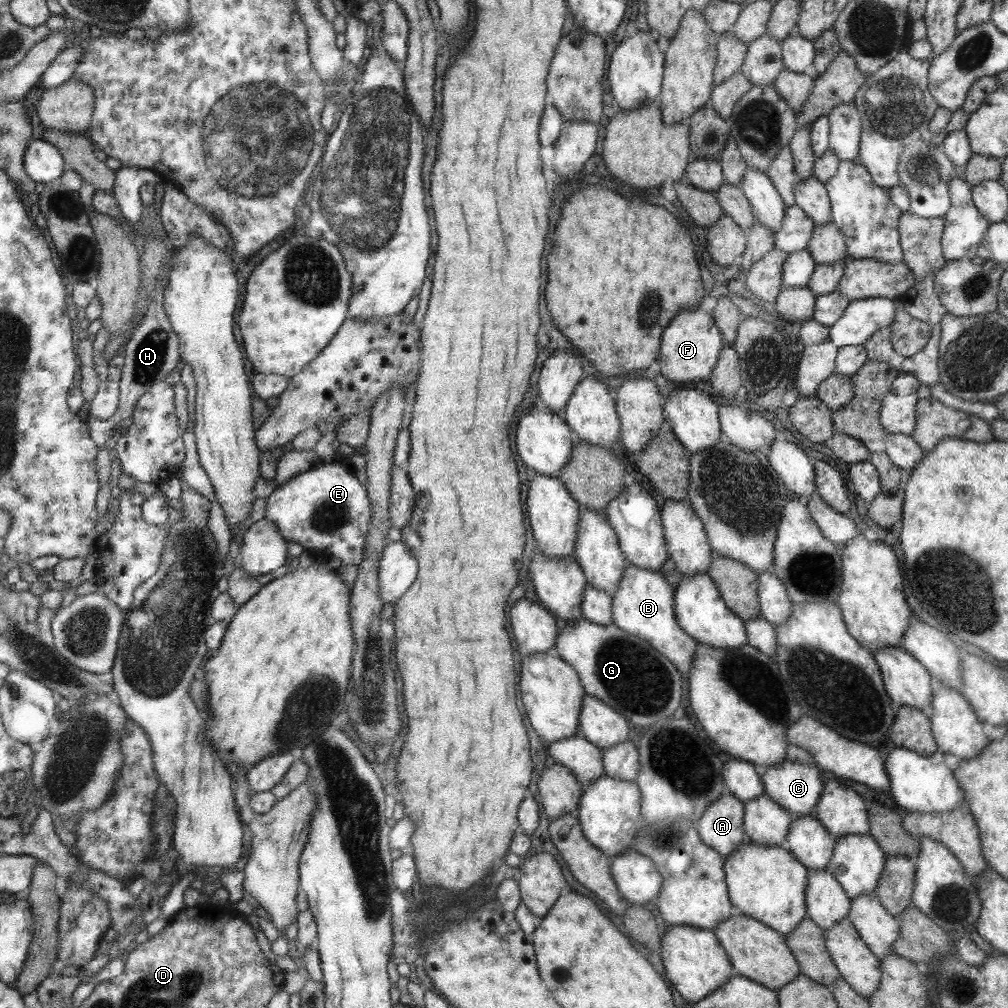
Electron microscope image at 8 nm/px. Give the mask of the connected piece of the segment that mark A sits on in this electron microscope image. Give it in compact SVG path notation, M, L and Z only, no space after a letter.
M721 794L694 823L701 842L722 858L727 858L746 841L744 803L733 795Z

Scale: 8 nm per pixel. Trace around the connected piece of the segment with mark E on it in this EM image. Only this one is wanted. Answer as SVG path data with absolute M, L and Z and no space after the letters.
M323 463L291 477L267 496L262 518L273 522L289 542L300 544L305 551L325 554L341 565L359 564L369 526L369 500L366 488L346 465Z

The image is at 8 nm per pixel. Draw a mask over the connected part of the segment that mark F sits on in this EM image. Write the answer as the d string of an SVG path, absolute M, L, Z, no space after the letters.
M700 306L683 309L669 321L669 330L665 330L665 336L661 338L658 359L661 376L665 380L676 386L708 380L716 367L721 351L721 334L719 334L719 327L713 326L713 321Z

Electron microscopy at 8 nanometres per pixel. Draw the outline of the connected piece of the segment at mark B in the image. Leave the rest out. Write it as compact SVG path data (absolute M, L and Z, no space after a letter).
M628 564L621 577L620 588L612 595L612 624L620 627L626 634L646 640L660 651L673 666L687 677L693 666L693 657L697 652L697 641L681 630L676 619L676 608L673 608L673 588L659 576L658 571L641 569Z

